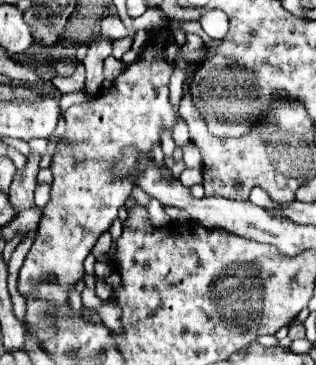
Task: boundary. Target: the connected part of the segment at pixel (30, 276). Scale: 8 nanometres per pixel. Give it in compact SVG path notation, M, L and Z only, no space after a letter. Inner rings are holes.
M160 32L160 36L144 48L142 58L118 76L114 90L104 90L100 98L88 106L72 106L64 112L64 148L58 148L52 158L50 170L54 182L50 202L44 208L44 218L36 230L24 266L20 268L18 280L18 288L28 302L26 322L38 340L56 334L52 308L68 300L68 290L84 276L86 256L94 248L98 236L110 228L120 206L124 206L134 188L132 180L110 176L122 148L142 146L142 152L150 150L154 142L160 142L160 132L172 130L176 124L174 110L168 102L168 80L172 68L164 62L164 50L168 48L166 36L166 32ZM50 274L54 274L54 282L40 282Z

